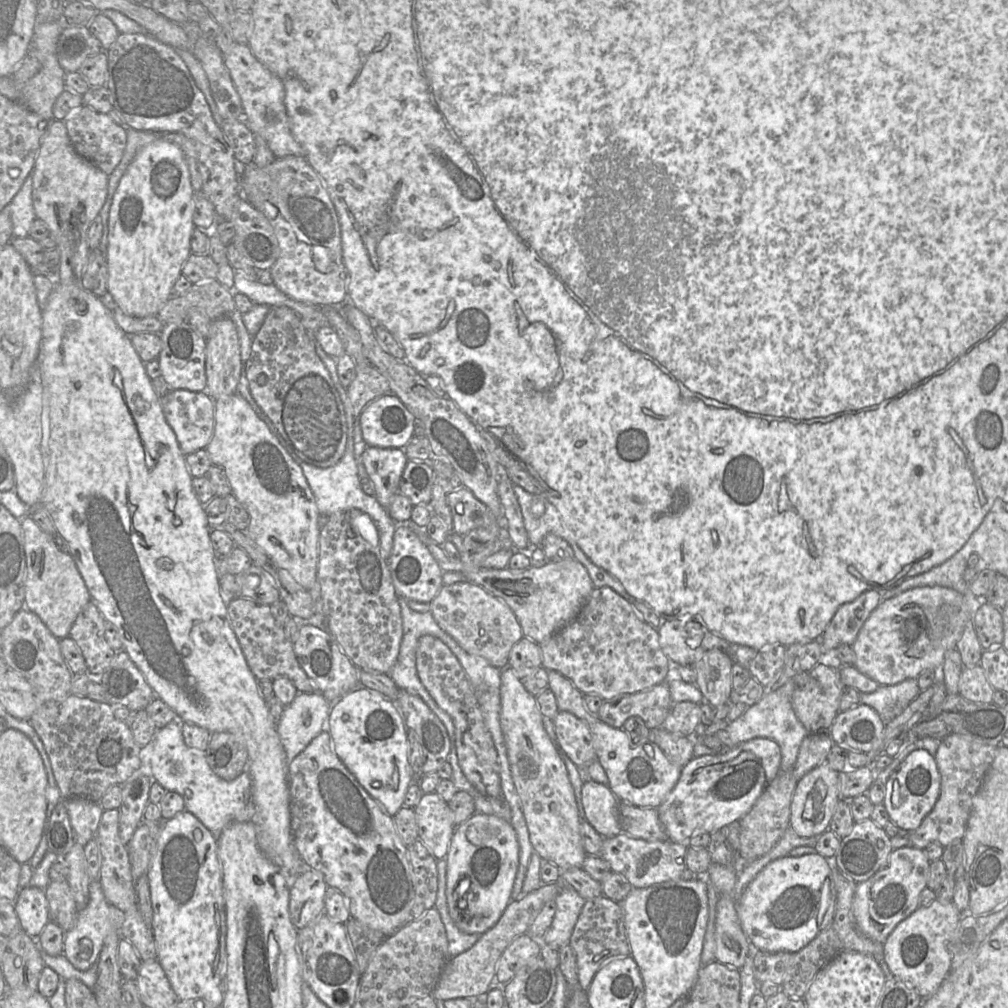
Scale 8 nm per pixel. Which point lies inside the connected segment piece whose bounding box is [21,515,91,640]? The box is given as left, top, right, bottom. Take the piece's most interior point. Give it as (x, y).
(54, 590)

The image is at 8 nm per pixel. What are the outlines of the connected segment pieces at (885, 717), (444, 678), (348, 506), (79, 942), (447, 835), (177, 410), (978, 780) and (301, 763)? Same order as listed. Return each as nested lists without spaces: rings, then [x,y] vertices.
[[[918,679],[904,680],[895,685],[879,686],[870,693],[861,693],[860,703],[873,708],[886,724],[899,715],[919,694]]]
[[[423,635],[417,645],[416,670],[425,689],[453,721],[457,759],[462,773],[479,793],[494,799],[500,798],[502,791],[497,750],[459,660],[439,638]]]
[[[235,310],[230,316],[230,319],[233,321],[240,343],[240,352],[241,352],[241,373],[240,379],[237,385],[237,392],[250,404],[252,409],[258,415],[258,417],[265,422],[271,433],[278,439],[279,443],[285,448],[285,450],[290,454],[294,461],[301,467],[302,472],[307,480],[307,483],[314,495],[316,505],[320,514],[331,515],[336,512],[347,512],[351,510],[360,510],[367,515],[374,523],[377,533],[378,533],[378,548],[383,559],[387,560],[390,557],[392,547],[393,547],[393,536],[397,528],[397,523],[389,516],[388,511],[383,508],[380,503],[377,501],[375,496],[367,495],[361,488],[357,461],[354,456],[354,440],[353,440],[353,429],[348,428],[348,438],[346,449],[344,455],[340,461],[334,466],[328,468],[320,468],[308,464],[301,460],[293,451],[292,448],[287,444],[286,441],[280,436],[277,432],[271,420],[262,412],[260,407],[256,404],[255,400],[251,396],[249,389],[249,382],[246,378],[246,362],[248,361],[251,354],[251,346],[253,337],[247,332],[242,318],[239,315],[238,311]]]
[[[100,880],[91,881],[88,904],[77,912],[74,925],[65,933],[62,954],[74,968],[88,970],[98,960],[105,938],[113,931],[120,933],[124,919],[125,913],[106,900]]]
[[[435,792],[423,794],[414,812],[418,839],[436,860],[444,859],[456,829],[454,815],[447,802]]]
[[[174,389],[159,400],[165,420],[173,430],[182,453],[186,456],[205,449],[213,435],[215,400],[205,391],[193,392],[185,389]]]
[[[950,734],[941,741],[935,754],[941,776],[940,795],[921,825],[914,831],[908,831],[910,842],[908,847],[923,850],[931,843],[939,843],[946,847],[952,843],[962,842],[971,813],[972,800],[996,756],[997,749],[998,746],[983,744],[959,734]]]
[[[328,731],[320,732],[300,754],[289,762],[288,785],[290,792],[291,830],[295,850],[299,858],[309,868],[316,869],[323,874],[327,886],[335,887],[343,894],[347,901],[350,917],[371,929],[381,931],[387,937],[394,934],[401,925],[414,920],[415,916],[411,915],[411,909],[416,898],[416,879],[414,878],[413,870],[408,859],[407,846],[401,841],[395,830],[393,816],[388,815],[383,810],[380,803],[369,795],[335,754],[332,738]]]

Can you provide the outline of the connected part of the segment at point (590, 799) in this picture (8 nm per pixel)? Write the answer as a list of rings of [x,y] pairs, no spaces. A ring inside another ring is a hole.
[[[587,780],[582,786],[582,805],[586,820],[603,837],[621,833],[618,805],[620,800],[608,785]]]

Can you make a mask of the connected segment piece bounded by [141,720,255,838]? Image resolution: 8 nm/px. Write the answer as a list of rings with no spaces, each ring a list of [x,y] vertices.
[[[174,720],[159,728],[154,734],[152,740],[141,748],[142,765],[147,770],[152,780],[160,783],[167,791],[179,793],[185,803],[185,809],[196,816],[203,825],[208,828],[216,838],[232,822],[251,821],[255,806],[251,797],[251,776],[247,769],[242,771],[235,779],[231,781],[218,777],[209,767],[205,751],[190,748],[186,745],[180,720]]]

